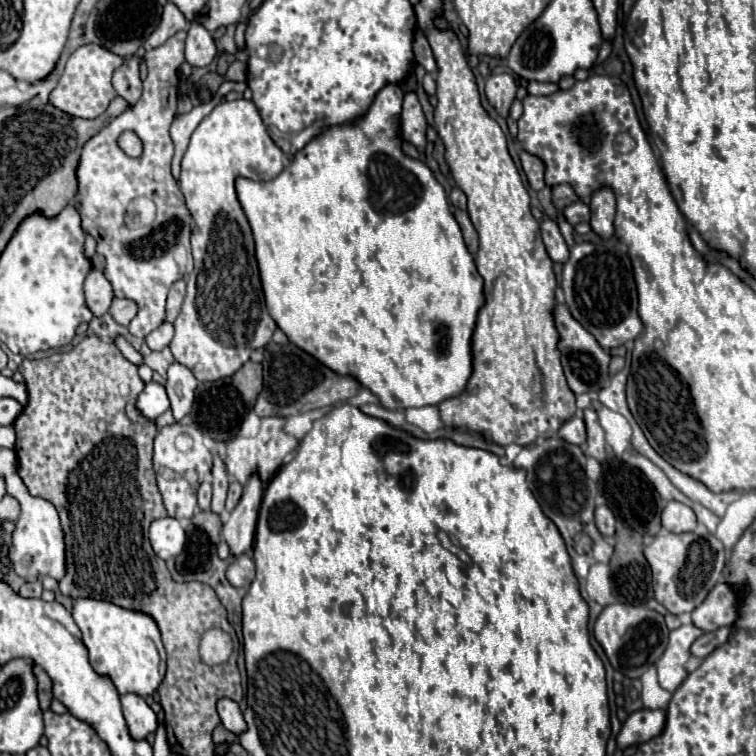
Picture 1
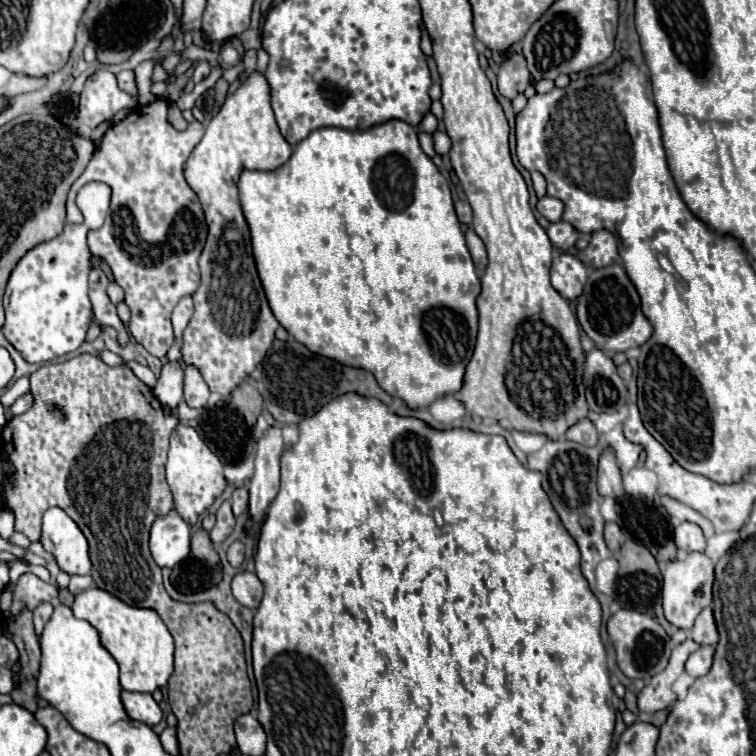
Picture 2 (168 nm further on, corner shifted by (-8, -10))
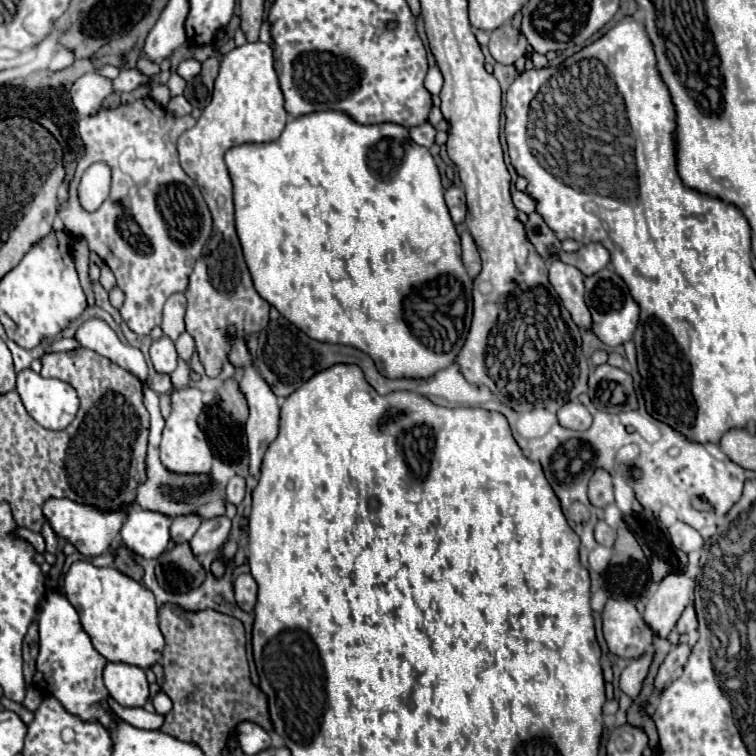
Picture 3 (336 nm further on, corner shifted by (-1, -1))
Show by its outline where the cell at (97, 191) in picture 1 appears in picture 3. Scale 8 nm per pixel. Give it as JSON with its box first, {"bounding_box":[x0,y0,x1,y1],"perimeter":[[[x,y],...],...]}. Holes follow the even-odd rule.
{"bounding_box":[58,99,212,335],"perimeter":[[[138,99],[116,109],[98,111],[78,123],[84,155],[70,181],[68,197],[58,205],[58,217],[68,231],[84,237],[90,251],[98,253],[112,269],[118,287],[126,295],[120,315],[138,335],[148,335],[158,327],[162,323],[164,301],[188,287],[188,275],[212,231],[212,217],[202,193],[182,171],[176,153],[178,137],[194,125],[196,119],[192,115],[174,117],[152,99]],[[96,161],[112,169],[112,191],[98,211],[86,213],[78,205],[76,185],[82,173]]]}

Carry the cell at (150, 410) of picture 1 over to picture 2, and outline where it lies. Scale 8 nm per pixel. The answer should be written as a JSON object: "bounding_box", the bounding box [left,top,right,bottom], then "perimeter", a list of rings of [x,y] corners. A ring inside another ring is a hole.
{"bounding_box":[153,362,183,408],"perimeter":[[[165,362],[157,386],[153,388],[157,400],[169,408],[175,408],[183,400],[183,368],[179,362]]]}

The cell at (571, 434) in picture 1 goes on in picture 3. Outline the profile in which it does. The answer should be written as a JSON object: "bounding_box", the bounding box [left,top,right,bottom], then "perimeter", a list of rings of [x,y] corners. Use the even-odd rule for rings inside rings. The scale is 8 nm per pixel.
{"bounding_box":[558,401,592,431],"perimeter":[[[568,401],[558,411],[558,423],[574,431],[586,431],[592,425],[592,415],[580,401]]]}

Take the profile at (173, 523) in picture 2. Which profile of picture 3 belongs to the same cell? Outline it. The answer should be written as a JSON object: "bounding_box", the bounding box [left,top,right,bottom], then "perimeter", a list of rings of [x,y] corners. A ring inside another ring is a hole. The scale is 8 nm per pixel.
{"bounding_box":[120,507,172,559],"perimeter":[[[132,507],[126,523],[120,529],[120,537],[144,559],[160,557],[170,543],[170,525],[172,519],[158,511],[144,511],[140,507]]]}

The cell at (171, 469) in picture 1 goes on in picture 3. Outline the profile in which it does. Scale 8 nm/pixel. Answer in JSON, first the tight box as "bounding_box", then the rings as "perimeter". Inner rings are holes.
{"bounding_box":[160,387,212,475],"perimeter":[[[188,387],[182,391],[174,391],[172,395],[172,413],[166,419],[166,427],[162,433],[160,441],[160,461],[168,471],[178,473],[178,475],[200,475],[200,473],[210,473],[212,467],[212,451],[206,443],[204,433],[198,429],[198,415],[204,407],[202,403],[202,391],[196,387]]]}

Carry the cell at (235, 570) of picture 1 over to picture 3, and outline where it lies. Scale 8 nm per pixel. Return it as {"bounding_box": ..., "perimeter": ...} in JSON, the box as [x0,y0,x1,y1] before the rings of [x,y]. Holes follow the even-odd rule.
{"bounding_box":[234,573,258,611],"perimeter":[[[244,573],[244,575],[238,575],[234,579],[234,595],[236,595],[236,603],[244,609],[244,611],[252,611],[254,609],[254,603],[256,603],[256,591],[258,591],[258,585],[254,581],[254,577],[250,573]]]}

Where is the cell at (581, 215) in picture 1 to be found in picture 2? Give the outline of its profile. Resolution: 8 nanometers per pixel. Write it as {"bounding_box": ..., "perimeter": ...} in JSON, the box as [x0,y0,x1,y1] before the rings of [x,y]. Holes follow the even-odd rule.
{"bounding_box":[547,220,579,252],"perimeter":[[[563,220],[551,222],[551,226],[547,228],[547,236],[549,236],[551,244],[553,244],[557,250],[563,250],[563,252],[567,252],[567,250],[571,250],[571,248],[575,246],[577,234],[579,234],[579,232],[577,232],[571,224],[567,224],[567,222],[563,222]]]}

